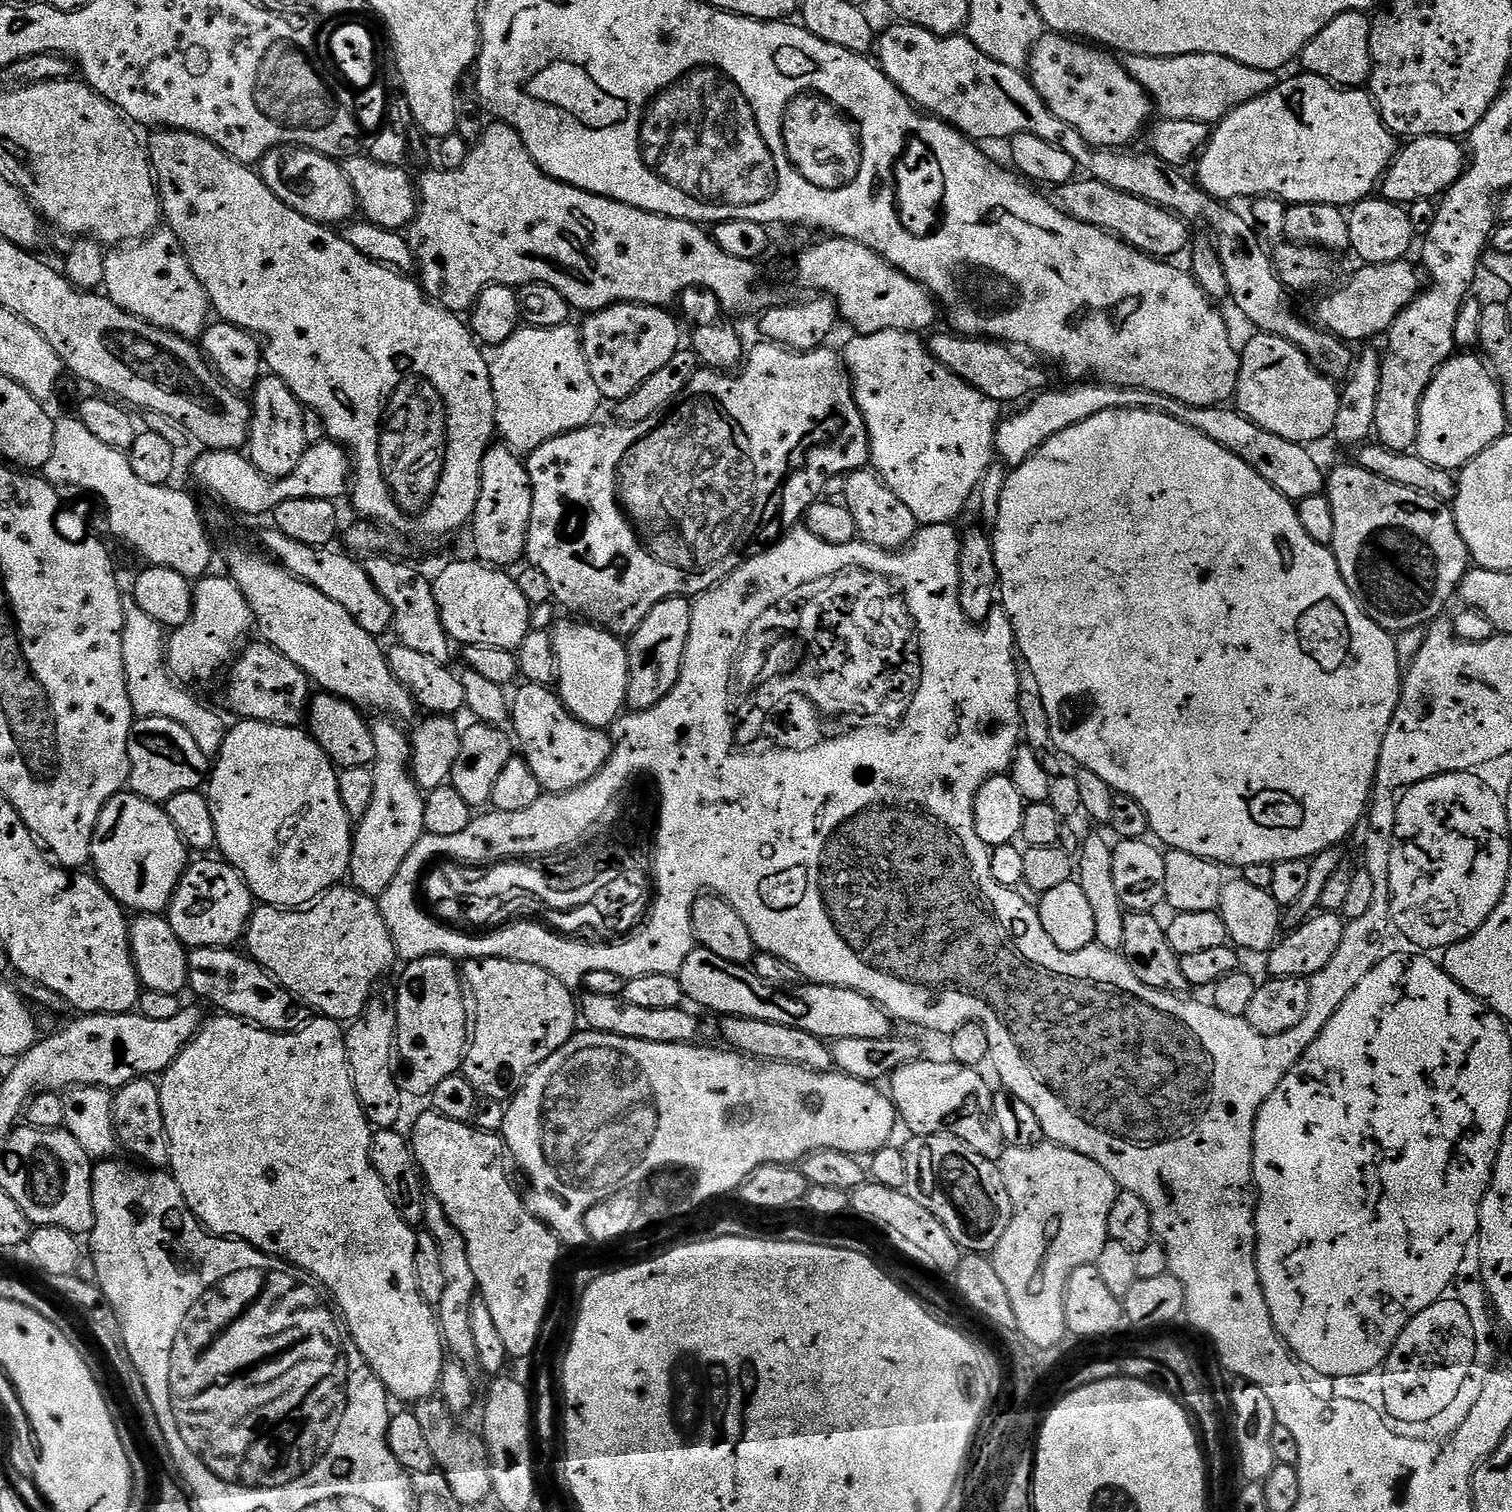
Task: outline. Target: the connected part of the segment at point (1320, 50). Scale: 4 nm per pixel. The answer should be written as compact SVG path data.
M1365 13L1338 14L1338 18L1326 25L1300 53L1298 60L1304 63L1303 71L1342 88L1359 89L1367 85L1372 75L1371 29L1371 19Z

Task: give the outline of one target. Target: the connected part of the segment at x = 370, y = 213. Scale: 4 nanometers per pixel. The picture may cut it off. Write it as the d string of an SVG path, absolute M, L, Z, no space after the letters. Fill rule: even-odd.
M371 154L347 157L342 167L356 195L359 215L367 223L382 226L382 230L403 233L412 223L418 207L418 192L414 187L414 176L412 180L411 174L408 173L409 169L383 164Z

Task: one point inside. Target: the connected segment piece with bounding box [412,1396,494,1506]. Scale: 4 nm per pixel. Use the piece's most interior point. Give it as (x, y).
(463, 1458)

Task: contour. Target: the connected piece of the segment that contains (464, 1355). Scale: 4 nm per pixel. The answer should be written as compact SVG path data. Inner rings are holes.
M431 1194L423 1197L424 1219L422 1221L423 1231L438 1242L438 1250L442 1254L442 1275L446 1278L446 1286L443 1287L442 1302L438 1305L438 1323L440 1334L446 1345L447 1351L452 1352L457 1361L472 1362L475 1361L476 1351L474 1342L470 1338L470 1310L473 1300L477 1299L478 1289L474 1270L470 1270L470 1254L466 1250L466 1238L450 1222L446 1210L442 1210L442 1202ZM469 1360L469 1361L468 1361Z

